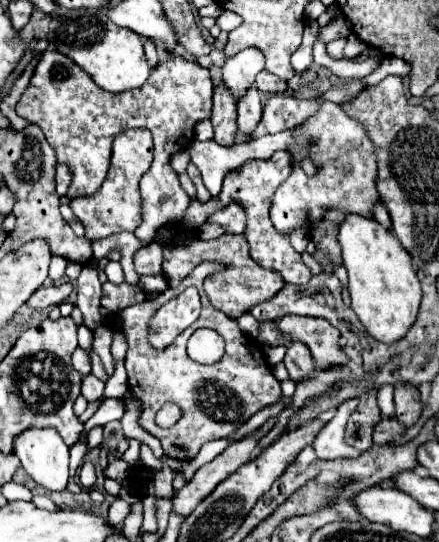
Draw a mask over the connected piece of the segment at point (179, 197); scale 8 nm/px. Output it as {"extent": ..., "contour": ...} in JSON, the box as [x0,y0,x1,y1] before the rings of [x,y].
{"extent":[16,51,214,245],"contour":[[[44,51],[30,87],[16,105],[16,113],[30,123],[36,123],[56,151],[56,161],[70,167],[70,199],[92,195],[100,189],[110,165],[112,141],[116,135],[132,127],[148,129],[154,137],[154,163],[142,177],[144,223],[134,231],[134,235],[148,245],[160,227],[168,225],[168,221],[180,221],[190,205],[190,197],[184,193],[178,175],[170,167],[170,157],[188,149],[194,139],[194,125],[210,117],[212,89],[214,85],[206,67],[170,53],[166,61],[152,69],[140,89],[108,93],[106,89],[100,89],[80,65],[70,61],[70,57],[56,51]]]}

